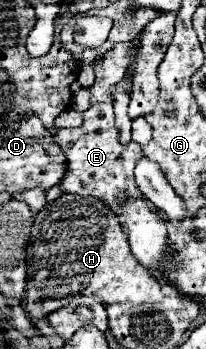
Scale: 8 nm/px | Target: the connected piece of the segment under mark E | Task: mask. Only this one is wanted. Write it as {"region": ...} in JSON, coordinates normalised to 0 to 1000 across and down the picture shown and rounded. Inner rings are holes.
{"region":[[[568,126],[558,138],[519,143],[490,172],[471,178],[481,195],[461,201],[461,241],[432,258],[442,269],[442,304],[393,321],[403,327],[403,361],[354,372],[286,367],[257,384],[267,413],[306,430],[325,447],[325,493],[306,516],[286,521],[286,539],[335,556],[383,562],[461,562],[500,573],[578,625],[597,665],[626,682],[636,722],[655,745],[704,762],[752,797],[801,802],[840,779],[840,745],[850,728],[811,693],[811,636],[772,625],[772,607],[752,590],[675,550],[646,504],[646,481],[675,453],[694,453],[694,436],[665,413],[587,413],[578,372],[558,361],[558,327],[539,298],[539,246],[558,246],[607,201],[617,201],[617,149],[626,126]]]}

